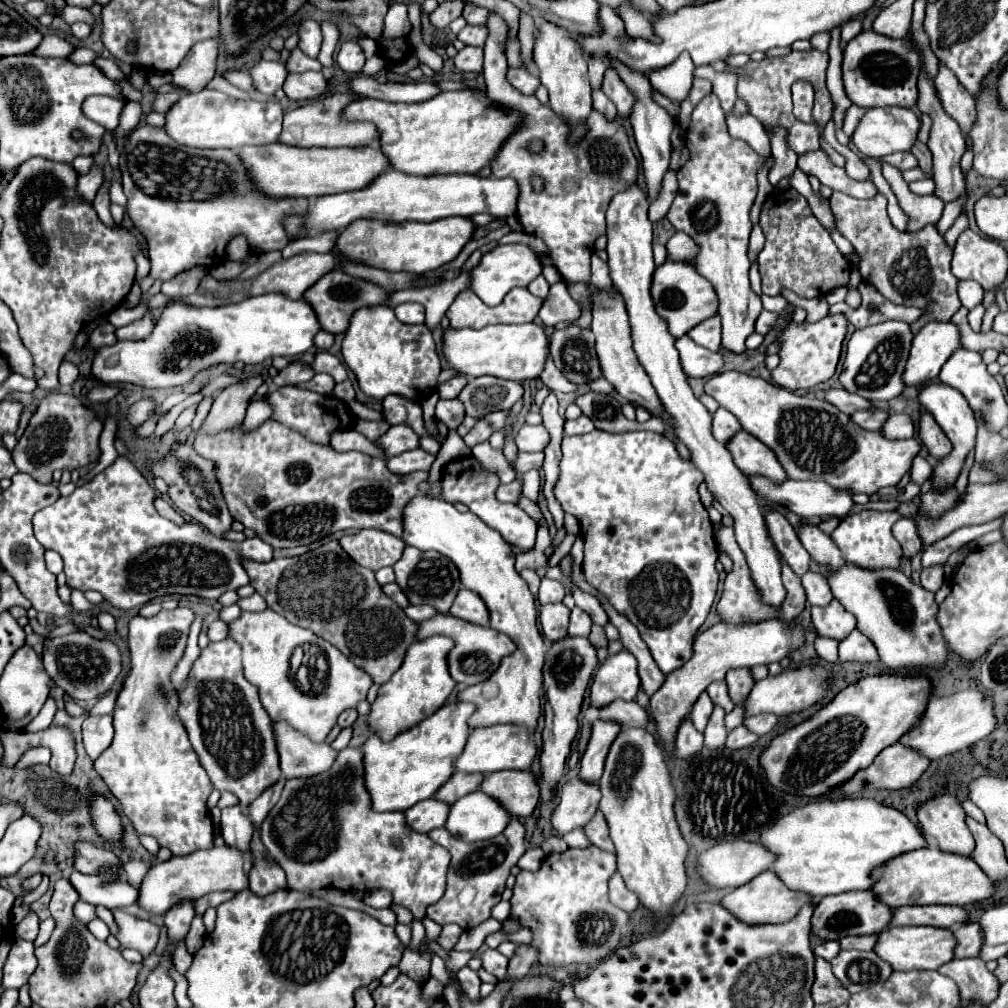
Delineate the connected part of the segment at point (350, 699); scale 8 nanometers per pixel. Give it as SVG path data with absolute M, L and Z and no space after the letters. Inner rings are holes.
M264 609L264 611L258 611L258 613L242 611L242 615L238 619L234 619L234 621L228 623L228 635L242 645L244 677L252 685L258 687L260 701L262 701L266 713L272 719L284 719L284 721L292 723L292 727L296 727L298 731L302 731L304 735L308 735L316 743L320 743L320 741L326 739L326 735L336 725L336 719L338 719L338 715L344 709L356 707L358 701L366 699L366 693L368 693L368 689L372 685L370 675L366 671L362 671L360 667L356 667L332 643L324 641L322 637L314 635L308 629L302 629L302 627L290 623L288 619L284 619L282 615L278 615L272 609ZM296 647L302 649L304 657L302 657L302 663L298 667L292 667L290 659L292 659Z

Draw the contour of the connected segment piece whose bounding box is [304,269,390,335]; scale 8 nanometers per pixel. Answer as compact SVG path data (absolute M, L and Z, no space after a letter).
M340 269L330 271L328 275L324 275L318 283L314 283L314 287L310 287L304 293L304 299L308 299L308 303L312 303L320 325L324 331L330 333L344 333L350 325L350 317L354 311L362 309L362 307L374 307L374 305L388 305L388 291L384 287L378 287L376 283L370 283L366 279L358 279L352 277Z

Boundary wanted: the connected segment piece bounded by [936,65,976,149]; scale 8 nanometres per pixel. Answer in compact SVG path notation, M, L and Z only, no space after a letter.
M940 65L938 77L936 77L936 89L940 93L942 99L942 107L948 113L948 117L952 117L964 137L966 137L966 147L972 147L972 141L968 137L972 125L976 123L976 101L972 95L968 95L968 91L964 91L964 87L960 87L956 75L952 75L952 71L948 71L948 67Z

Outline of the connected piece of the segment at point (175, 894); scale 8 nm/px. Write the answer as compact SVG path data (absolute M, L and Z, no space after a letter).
M212 847L208 851L196 851L186 857L172 857L164 863L156 863L150 867L148 875L140 885L140 899L138 905L156 913L164 915L174 903L184 899L196 901L212 891L244 891L248 887L248 873L254 865L252 851L238 851L236 847Z

